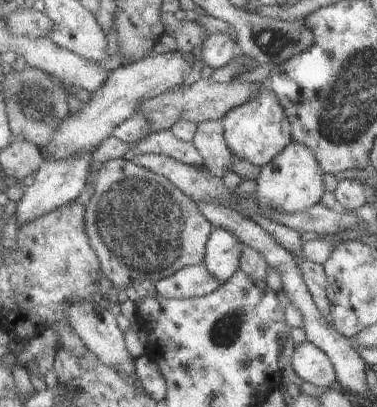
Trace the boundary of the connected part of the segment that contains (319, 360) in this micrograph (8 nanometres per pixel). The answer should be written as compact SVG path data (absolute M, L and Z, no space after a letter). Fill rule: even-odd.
M303 341L294 349L292 368L304 382L329 389L336 381L335 367L323 349L311 341Z

